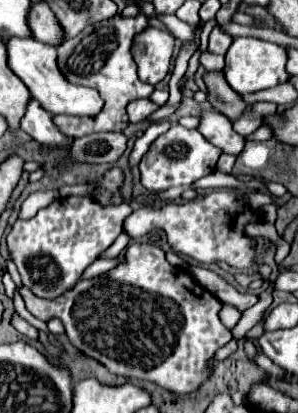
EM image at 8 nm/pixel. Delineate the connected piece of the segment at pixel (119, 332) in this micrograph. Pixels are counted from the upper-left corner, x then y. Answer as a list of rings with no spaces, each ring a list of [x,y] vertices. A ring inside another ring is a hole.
[[[133,242],[127,248],[125,264],[99,278],[81,280],[73,290],[59,296],[57,300],[41,300],[33,296],[29,288],[19,288],[19,294],[23,296],[27,310],[35,318],[43,322],[59,318],[73,348],[101,362],[109,372],[125,378],[149,380],[175,394],[191,394],[199,390],[203,380],[209,380],[213,372],[213,366],[209,366],[209,362],[215,358],[215,352],[231,340],[229,328],[225,328],[219,320],[223,302],[205,288],[199,288],[185,270],[179,272],[177,268],[173,268],[165,260],[165,252],[159,246],[147,242]]]

